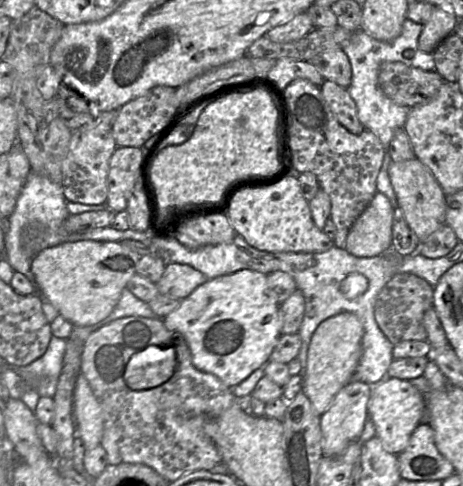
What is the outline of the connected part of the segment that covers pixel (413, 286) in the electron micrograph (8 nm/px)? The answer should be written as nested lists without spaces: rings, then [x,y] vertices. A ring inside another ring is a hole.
[[[395,273],[383,286],[375,301],[374,316],[379,328],[393,345],[427,339],[423,317],[428,309],[433,308],[433,294],[434,288],[426,280],[411,273]]]

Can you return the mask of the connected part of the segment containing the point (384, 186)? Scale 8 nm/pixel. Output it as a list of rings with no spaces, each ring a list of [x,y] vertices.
[[[407,18],[403,22],[400,35],[393,41],[377,40],[358,29],[343,43],[343,50],[350,60],[352,71],[348,92],[356,104],[358,118],[365,129],[379,138],[384,147],[383,162],[376,180],[377,191],[386,195],[394,208],[398,206],[398,202],[388,174],[392,162],[389,144],[395,132],[404,127],[411,108],[395,103],[381,91],[378,86],[378,73],[381,65],[386,62],[402,62],[424,71],[433,71],[435,69],[433,53],[426,53],[418,48],[418,38],[422,30],[423,25]]]

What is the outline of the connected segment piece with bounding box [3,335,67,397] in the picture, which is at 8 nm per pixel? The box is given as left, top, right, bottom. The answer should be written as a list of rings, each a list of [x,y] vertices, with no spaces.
[[[52,335],[47,350],[41,357],[26,366],[9,365],[4,361],[3,368],[14,370],[38,395],[53,397],[66,345],[66,339]]]

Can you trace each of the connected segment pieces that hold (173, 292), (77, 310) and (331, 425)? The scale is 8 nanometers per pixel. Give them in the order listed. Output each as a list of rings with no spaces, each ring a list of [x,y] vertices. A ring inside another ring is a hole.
[[[169,262],[156,287],[163,295],[184,299],[206,280],[207,277],[191,265]]]
[[[80,240],[43,249],[33,259],[34,284],[43,300],[49,300],[74,326],[90,326],[113,311],[124,287],[137,272],[141,255],[117,241]]]
[[[351,380],[335,395],[330,406],[320,417],[323,456],[338,456],[349,444],[359,439],[368,417],[371,388],[372,386],[365,382]]]

